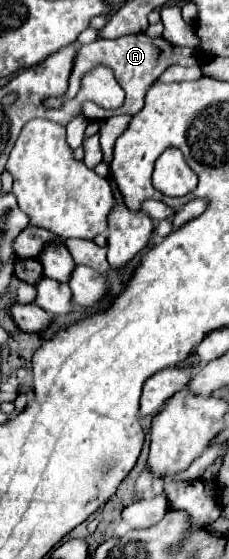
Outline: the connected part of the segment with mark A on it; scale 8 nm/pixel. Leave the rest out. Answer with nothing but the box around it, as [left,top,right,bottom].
[45,34,201,120]

